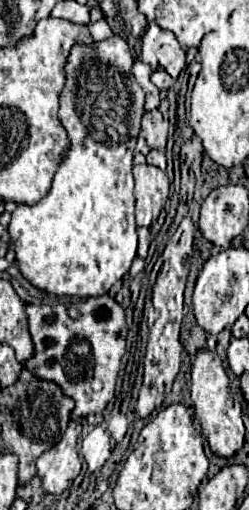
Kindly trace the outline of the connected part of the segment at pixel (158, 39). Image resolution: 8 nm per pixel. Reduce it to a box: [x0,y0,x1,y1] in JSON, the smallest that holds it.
[141,21,185,79]

